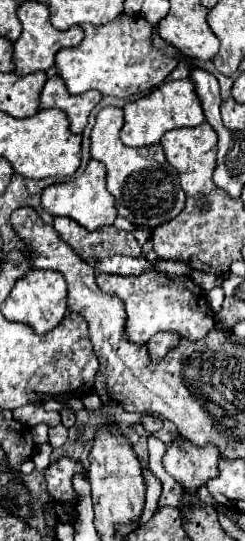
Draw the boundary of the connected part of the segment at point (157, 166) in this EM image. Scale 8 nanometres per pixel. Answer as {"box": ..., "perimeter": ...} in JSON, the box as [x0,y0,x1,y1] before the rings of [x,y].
{"box":[92,107,184,227],"perimeter":[[[104,107],[92,129],[92,159],[98,159],[106,165],[108,189],[116,197],[118,215],[126,217],[138,227],[158,227],[166,221],[172,221],[184,209],[184,191],[178,181],[176,169],[164,161],[162,145],[130,149],[120,141],[120,129],[124,123],[124,113],[120,107]]]}

